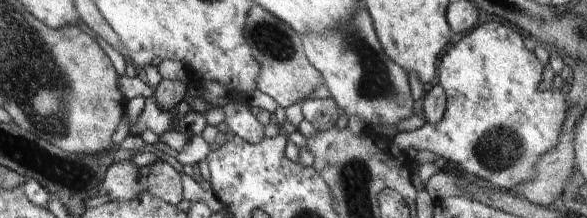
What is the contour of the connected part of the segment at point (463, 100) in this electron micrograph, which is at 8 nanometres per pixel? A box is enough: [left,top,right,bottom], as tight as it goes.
[393,20,570,192]

